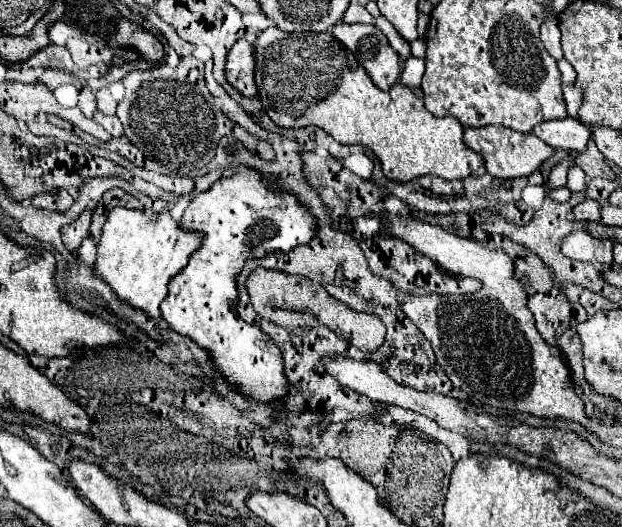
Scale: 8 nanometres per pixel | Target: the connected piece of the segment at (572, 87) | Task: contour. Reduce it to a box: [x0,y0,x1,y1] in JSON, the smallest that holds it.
[562,83,584,119]

